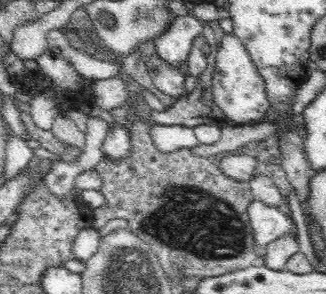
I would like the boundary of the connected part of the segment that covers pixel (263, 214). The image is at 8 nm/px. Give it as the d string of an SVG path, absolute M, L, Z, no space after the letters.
M254 199L248 206L248 215L253 227L254 239L260 247L258 255L264 257L269 245L284 235L296 233L292 218L283 214L279 208L272 207Z

